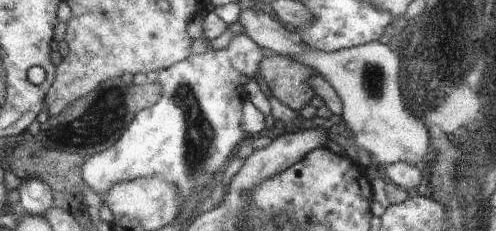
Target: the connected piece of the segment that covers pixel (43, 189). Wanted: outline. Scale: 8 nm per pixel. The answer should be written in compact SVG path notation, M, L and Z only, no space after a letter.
M38 177L22 180L20 190L21 210L32 215L44 215L54 207L54 194L50 184Z

